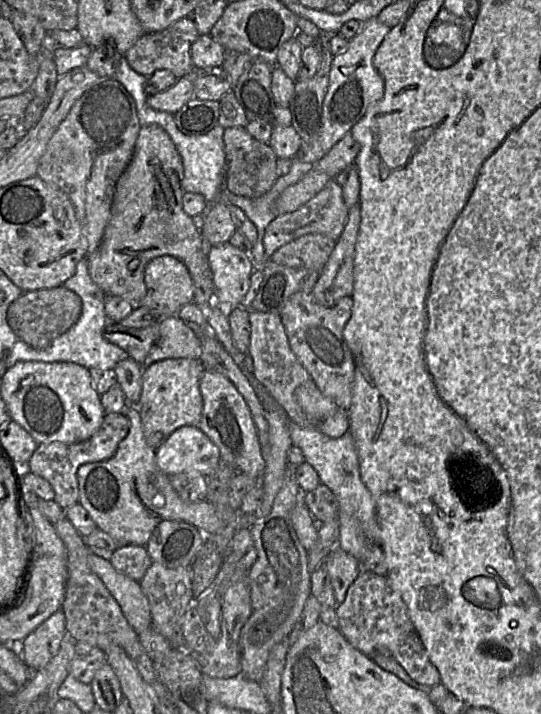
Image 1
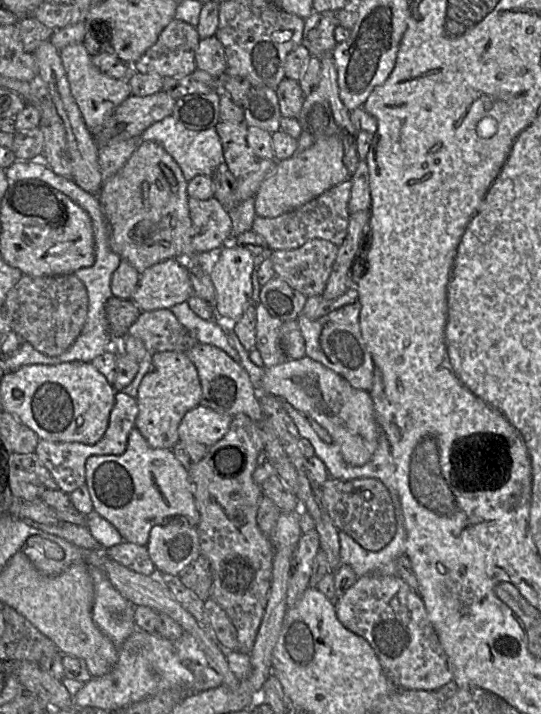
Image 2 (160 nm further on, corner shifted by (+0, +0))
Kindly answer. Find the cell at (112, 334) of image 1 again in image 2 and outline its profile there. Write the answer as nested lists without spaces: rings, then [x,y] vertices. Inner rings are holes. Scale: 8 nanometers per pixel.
[[[171,309],[141,312],[127,335],[142,340],[150,355],[164,351],[186,353],[198,343],[177,320]]]

